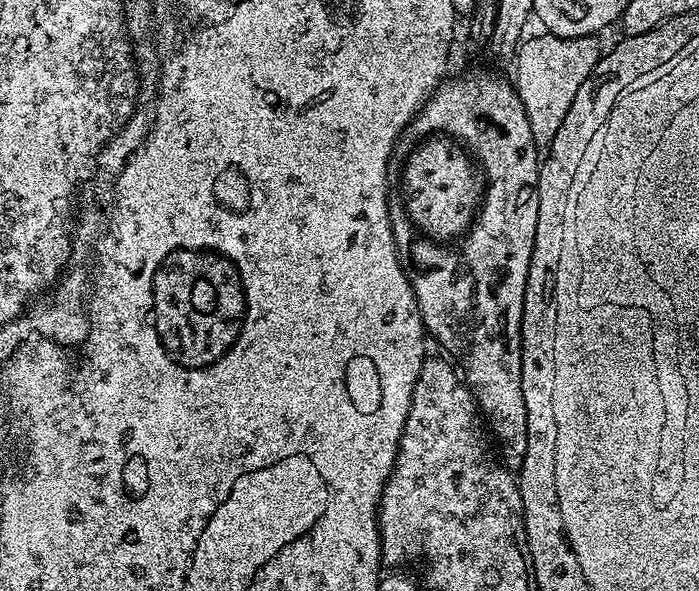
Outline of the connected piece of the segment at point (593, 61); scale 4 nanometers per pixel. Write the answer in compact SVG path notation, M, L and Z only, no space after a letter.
M542 32L540 36L529 38L527 37L517 49L514 61L514 87L534 136L536 128L559 129L562 126L562 121L566 118L575 95L578 94L578 88L600 60L602 47L600 48L600 38L597 35L562 38Z

